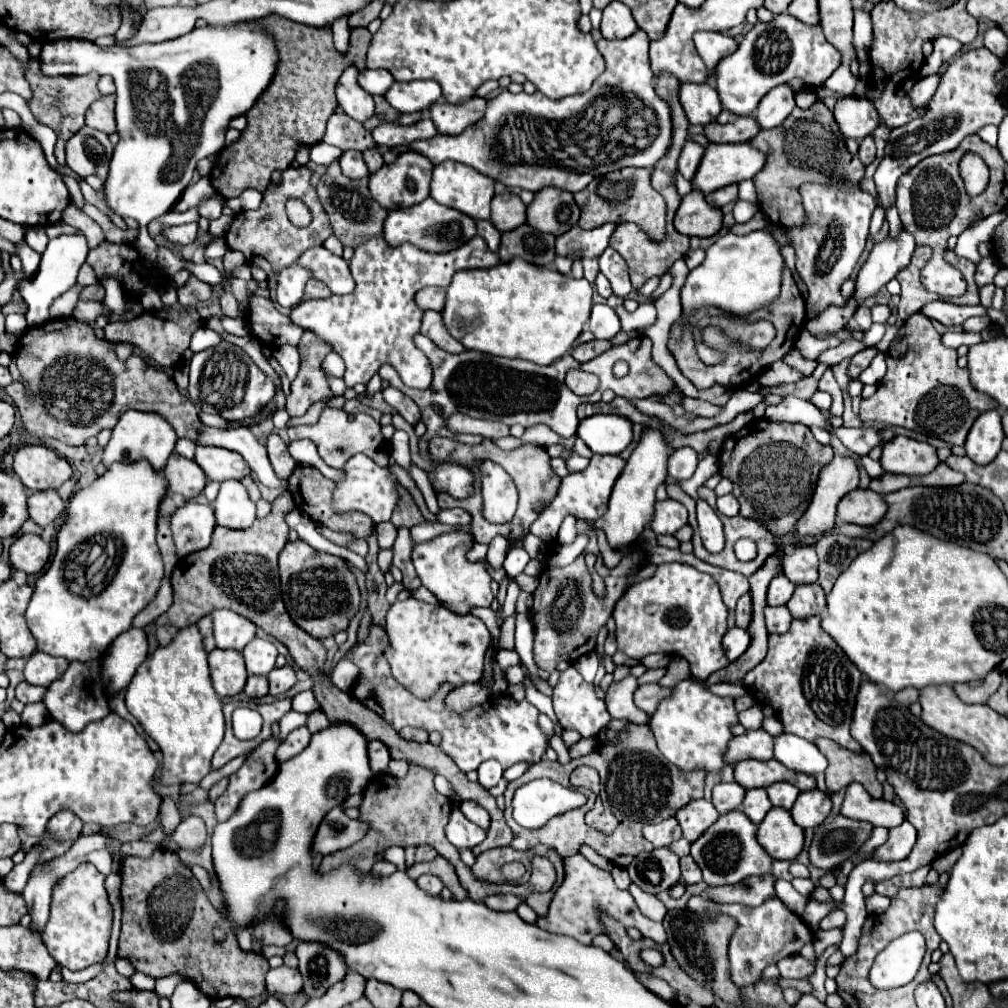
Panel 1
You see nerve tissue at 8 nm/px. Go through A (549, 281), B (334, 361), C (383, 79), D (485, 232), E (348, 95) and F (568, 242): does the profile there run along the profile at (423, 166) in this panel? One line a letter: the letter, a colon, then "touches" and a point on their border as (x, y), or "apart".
A: apart
B: apart
C: apart
D: apart
E: apart
F: apart

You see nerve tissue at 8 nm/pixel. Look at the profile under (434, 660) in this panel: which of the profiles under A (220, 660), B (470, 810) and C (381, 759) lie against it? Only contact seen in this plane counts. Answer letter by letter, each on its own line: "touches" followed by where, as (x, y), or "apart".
A: apart
B: apart
C: apart

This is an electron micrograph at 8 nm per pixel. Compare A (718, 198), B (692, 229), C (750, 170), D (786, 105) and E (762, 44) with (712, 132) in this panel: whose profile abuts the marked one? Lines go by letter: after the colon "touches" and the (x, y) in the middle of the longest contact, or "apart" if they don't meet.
A: apart
B: apart
C: touches (729, 143)
D: touches (757, 122)
E: touches (744, 115)

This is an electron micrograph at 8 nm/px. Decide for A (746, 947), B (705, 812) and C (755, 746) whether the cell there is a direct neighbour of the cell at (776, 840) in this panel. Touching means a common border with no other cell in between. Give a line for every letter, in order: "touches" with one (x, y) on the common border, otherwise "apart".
A: apart
B: apart
C: apart

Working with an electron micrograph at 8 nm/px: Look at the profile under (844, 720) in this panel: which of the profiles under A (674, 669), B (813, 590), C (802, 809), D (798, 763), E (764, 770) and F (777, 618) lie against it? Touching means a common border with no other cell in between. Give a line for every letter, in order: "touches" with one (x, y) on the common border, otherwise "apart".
A: apart
B: touches (807, 617)
C: apart
D: touches (799, 736)
E: apart
F: touches (782, 632)

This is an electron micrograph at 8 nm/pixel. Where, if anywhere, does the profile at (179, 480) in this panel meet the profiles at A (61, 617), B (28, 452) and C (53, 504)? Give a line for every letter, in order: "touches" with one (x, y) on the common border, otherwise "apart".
A: touches (166, 482)
B: apart
C: apart

